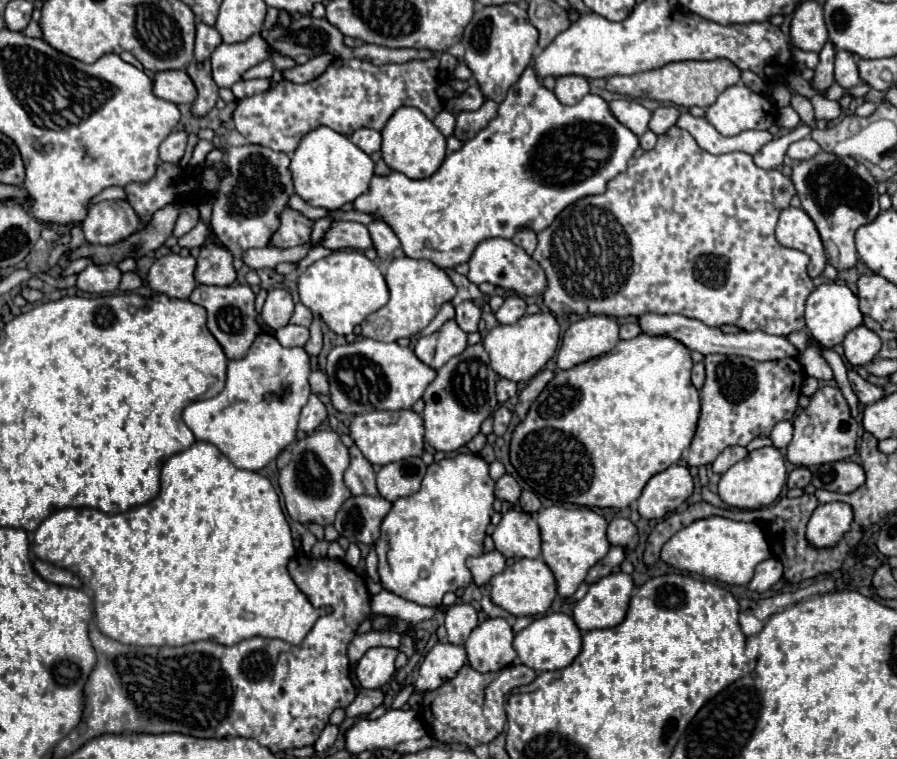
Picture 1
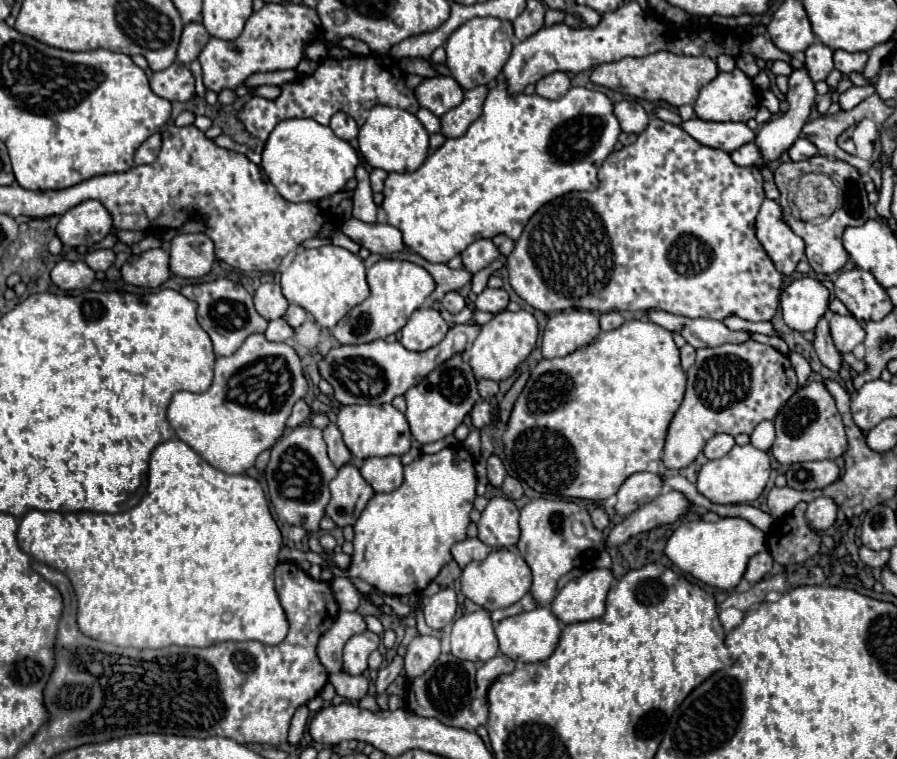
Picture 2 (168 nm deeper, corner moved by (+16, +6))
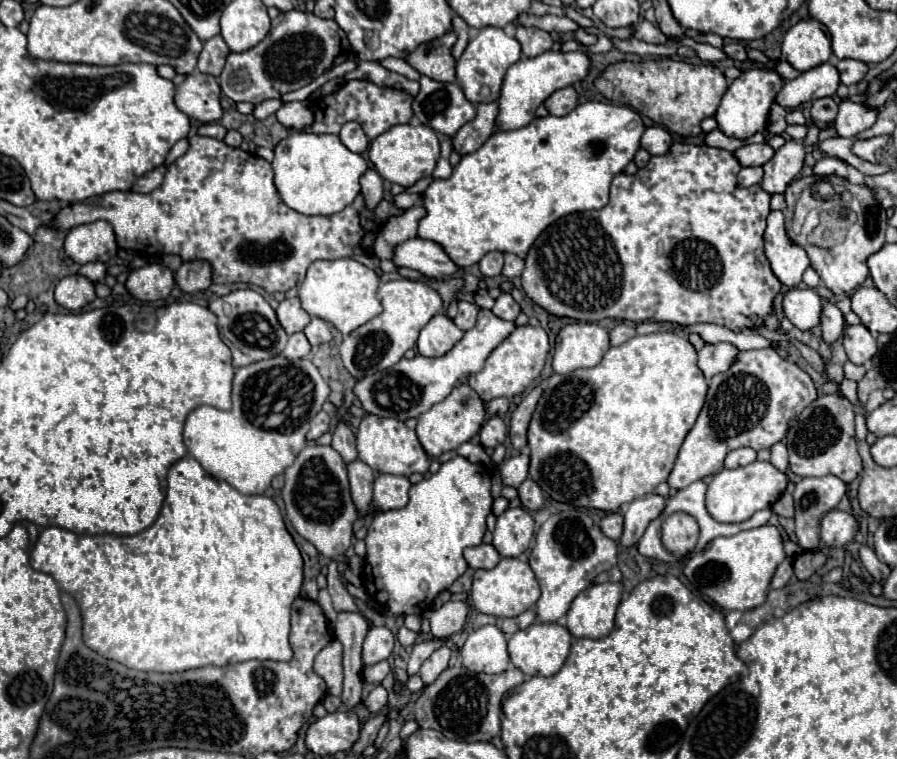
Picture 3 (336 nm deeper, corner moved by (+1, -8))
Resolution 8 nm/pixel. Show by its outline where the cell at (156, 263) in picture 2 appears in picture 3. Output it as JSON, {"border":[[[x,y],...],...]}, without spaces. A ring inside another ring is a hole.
{"border":[[[147,264],[131,272],[127,290],[141,302],[152,302],[167,298],[175,286],[175,276],[165,264]]]}

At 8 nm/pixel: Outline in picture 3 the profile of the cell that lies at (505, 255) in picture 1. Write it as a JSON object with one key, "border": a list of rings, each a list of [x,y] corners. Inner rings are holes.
{"border":[[[489,252],[479,260],[479,270],[483,276],[499,276],[503,270],[503,254],[501,252]]]}

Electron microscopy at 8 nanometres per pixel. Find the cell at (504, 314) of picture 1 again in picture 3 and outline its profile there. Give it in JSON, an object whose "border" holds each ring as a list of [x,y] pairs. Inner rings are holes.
{"border":[[[503,292],[503,294],[495,300],[493,314],[499,316],[501,320],[509,320],[509,322],[513,322],[513,320],[521,314],[521,308],[519,308],[519,304],[511,298],[509,292]]]}

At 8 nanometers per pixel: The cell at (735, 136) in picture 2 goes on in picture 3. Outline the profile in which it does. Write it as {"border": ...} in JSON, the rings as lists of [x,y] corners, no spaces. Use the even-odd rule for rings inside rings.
{"border":[[[743,144],[733,152],[741,166],[763,166],[773,154],[775,150],[769,144]]]}

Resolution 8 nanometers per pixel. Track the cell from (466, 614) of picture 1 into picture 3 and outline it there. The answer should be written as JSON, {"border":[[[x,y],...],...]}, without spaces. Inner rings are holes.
{"border":[[[447,602],[439,610],[429,610],[423,616],[431,620],[431,634],[435,638],[449,638],[463,630],[467,612],[465,602]]]}

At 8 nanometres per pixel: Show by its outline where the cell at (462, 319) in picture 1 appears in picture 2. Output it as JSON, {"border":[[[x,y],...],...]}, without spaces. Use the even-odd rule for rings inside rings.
{"border":[[[448,292],[448,294],[442,298],[442,306],[444,306],[450,314],[458,314],[458,312],[466,306],[466,300],[464,300],[458,292]]]}

